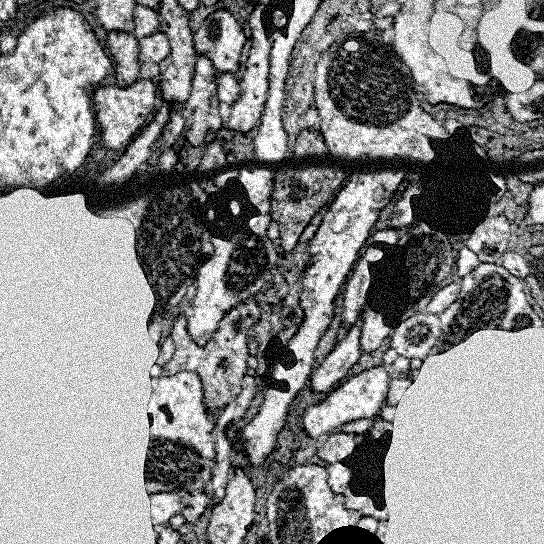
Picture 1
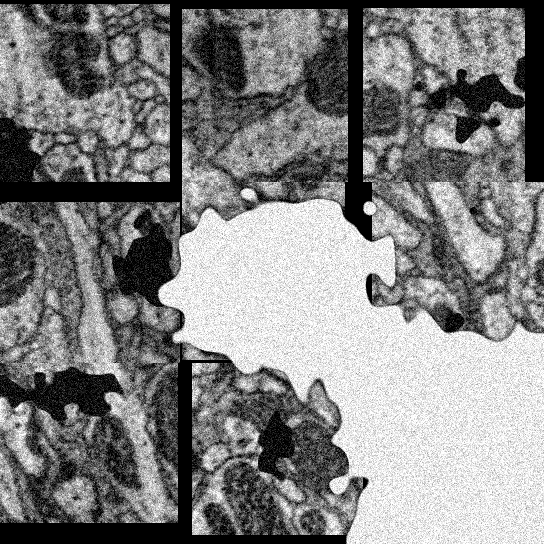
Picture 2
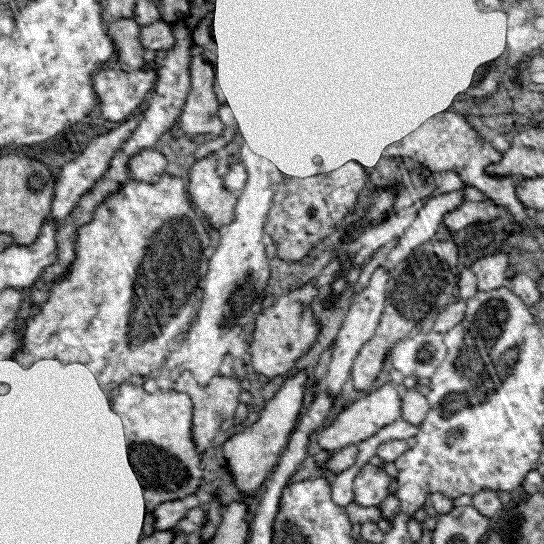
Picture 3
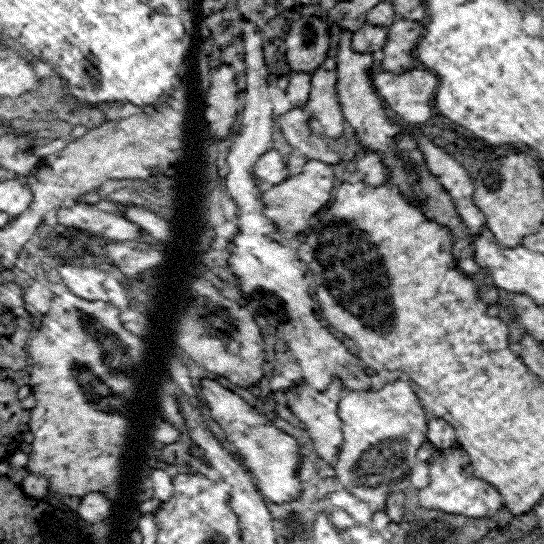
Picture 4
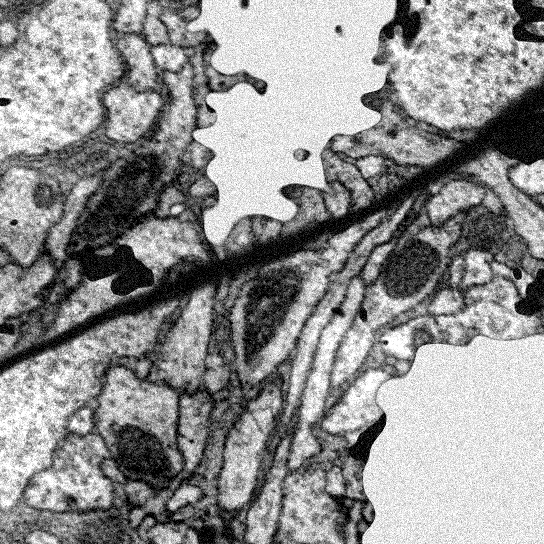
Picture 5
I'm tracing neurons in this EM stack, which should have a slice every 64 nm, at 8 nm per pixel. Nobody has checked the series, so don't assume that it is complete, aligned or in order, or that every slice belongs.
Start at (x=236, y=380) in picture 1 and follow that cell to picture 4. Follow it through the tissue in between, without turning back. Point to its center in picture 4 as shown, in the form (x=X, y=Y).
(x=315, y=409)

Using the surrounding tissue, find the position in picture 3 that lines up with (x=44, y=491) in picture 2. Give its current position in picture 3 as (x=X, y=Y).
(x=313, y=332)

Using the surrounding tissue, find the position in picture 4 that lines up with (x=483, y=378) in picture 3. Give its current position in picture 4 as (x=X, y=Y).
(x=106, y=386)

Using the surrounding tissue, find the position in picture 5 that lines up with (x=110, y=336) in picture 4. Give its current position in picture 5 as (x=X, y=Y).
(x=471, y=314)

